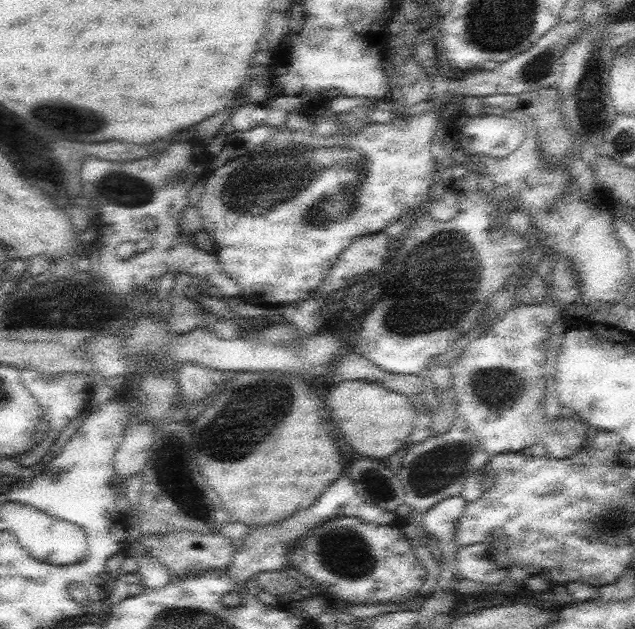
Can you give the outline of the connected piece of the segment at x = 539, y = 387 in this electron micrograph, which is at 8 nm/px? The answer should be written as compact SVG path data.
M558 255L547 281L551 285L551 289L542 303L520 304L510 309L482 337L476 337L470 341L461 358L453 362L451 375L456 391L456 402L458 402L458 413L454 424L446 433L428 437L426 441L410 447L396 473L405 491L405 503L413 510L408 518L412 523L408 528L403 529L403 533L409 539L418 559L427 569L424 585L419 591L421 597L428 598L434 591L441 572L439 561L434 558L428 548L430 535L425 533L426 529L422 522L422 517L432 509L431 507L443 499L460 495L466 476L471 471L484 470L483 467L488 465L496 455L518 452L529 449L536 444L543 444L547 449L548 456L570 458L580 452L580 448L586 443L586 427L578 427L578 423L570 423L570 419L566 419L566 427L556 428L552 427L554 421L546 420L545 355L547 339L553 333L552 327L564 324L566 321L566 306L571 305L581 297L579 277L575 273L573 263L565 255Z

